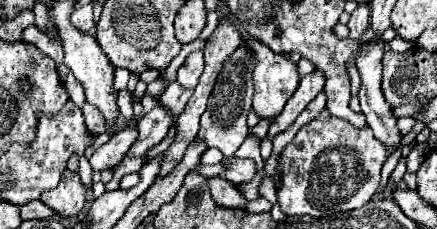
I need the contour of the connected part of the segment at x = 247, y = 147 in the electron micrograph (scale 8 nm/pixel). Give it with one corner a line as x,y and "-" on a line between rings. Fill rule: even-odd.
247,136
247,140
241,144
239,148
239,158
253,158
257,164
257,171
261,171
264,166
264,161
260,154
260,144
261,140
257,136

